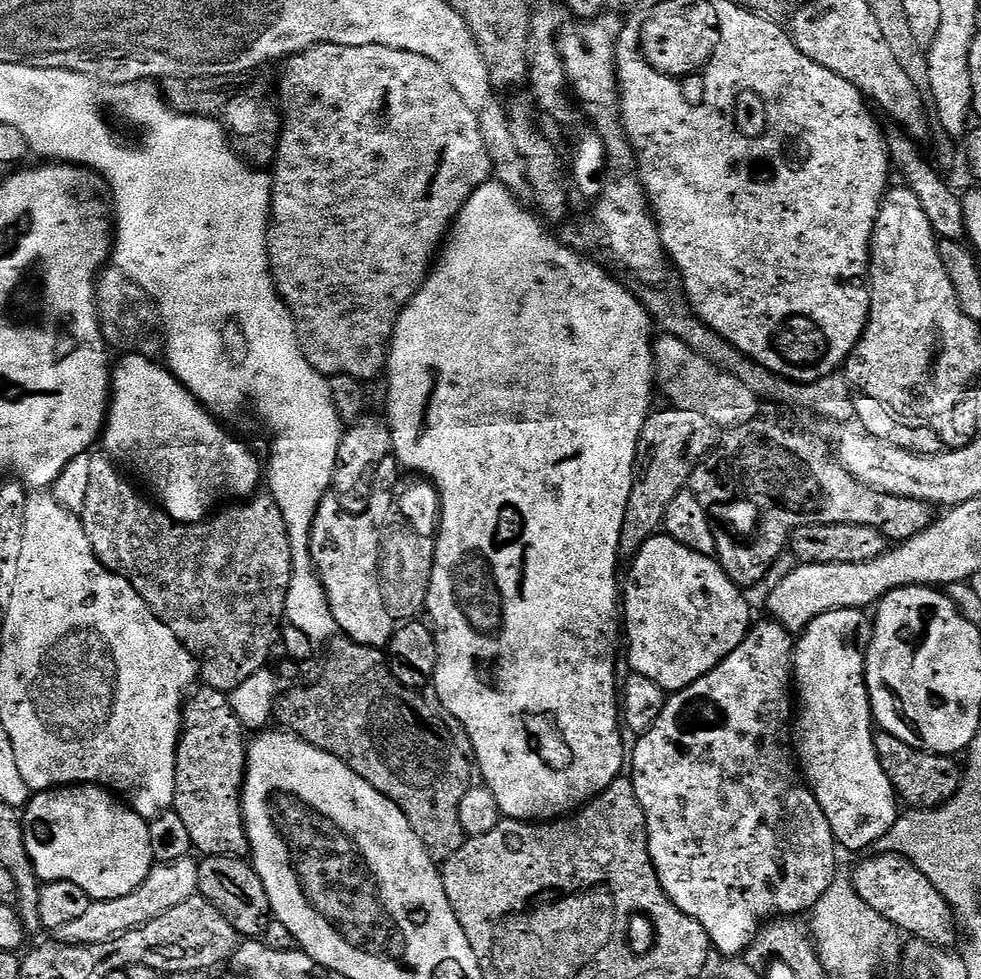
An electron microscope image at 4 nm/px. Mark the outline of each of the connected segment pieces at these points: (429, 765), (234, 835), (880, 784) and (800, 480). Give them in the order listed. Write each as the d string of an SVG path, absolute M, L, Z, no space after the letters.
M336 638L333 639L331 643L327 645L326 651L328 651L328 657L326 657L324 660L324 676L318 677L317 680L313 682L312 688L300 688L301 686L296 686L291 689L293 690L293 692L288 692L285 694L285 696L283 693L283 695L279 697L278 703L276 705L276 711L274 713L275 723L279 725L281 729L287 730L299 736L301 740L304 740L308 744L314 745L314 747L317 748L318 750L322 750L326 754L330 754L334 758L338 758L346 766L350 766L350 770L354 770L354 774L358 774L358 778L362 778L366 782L370 782L370 786L374 786L374 790L378 790L379 792L384 793L384 795L389 796L391 800L393 800L400 807L400 809L404 811L404 813L406 814L406 818L410 822L410 826L414 830L414 834L418 834L418 838L422 841L422 843L424 843L425 846L428 847L428 853L430 854L430 858L432 860L437 862L443 862L449 860L450 858L454 858L454 854L458 854L458 850L462 850L462 846L464 845L464 841L466 839L464 835L464 831L462 830L462 818L458 816L458 806L462 806L461 799L464 796L464 791L466 791L466 789L468 789L470 786L469 781L464 781L464 776L462 774L467 770L468 764L470 768L470 760L469 757L466 755L466 752L465 752L466 757L464 757L463 750L460 749L459 746L456 745L454 741L452 741L452 736L450 733L448 733L447 726L444 725L442 721L440 721L441 713L437 711L435 707L433 707L434 709L432 709L431 706L428 705L427 702L424 701L422 697L420 697L423 695L421 695L421 693L417 691L417 689L407 688L406 686L402 686L402 682L398 682L398 678L394 678L394 674L392 673L392 671L390 670L390 666L388 665L387 655L385 655L385 653L381 651L381 649L371 648L370 646L366 646L365 644L359 644L358 642L354 642L353 640L349 640L347 638Z
M200 686L187 697L184 706L172 808L182 818L192 847L201 857L243 857L249 851L242 803L244 775L248 772L246 729L228 698L229 693Z
M862 608L822 614L822 618L814 618L807 630L799 633L792 653L792 675L798 693L794 727L790 732L794 756L818 806L822 806L822 814L826 814L826 822L830 822L837 845L852 852L876 846L898 817L898 797L872 741L874 717L866 682L866 653L868 641L872 639L872 626L869 613Z
M760 423L725 435L728 437L719 441L714 454L695 468L688 487L698 502L709 510L719 509L742 494L743 499L760 511L759 528L747 542L741 542L727 530L716 538L715 559L742 590L766 578L775 560L789 547L792 534L802 526L870 526L883 532L889 541L899 542L922 534L922 530L932 525L934 512L929 505L870 490L865 484L859 484L840 465L839 459L832 457L831 460L818 441L787 432L776 424Z

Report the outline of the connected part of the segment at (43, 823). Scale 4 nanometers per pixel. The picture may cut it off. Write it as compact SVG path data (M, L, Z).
M78 784L35 793L23 809L22 823L26 850L41 881L74 882L74 886L82 886L93 901L122 898L138 890L138 886L142 886L142 882L146 882L152 873L154 861L150 850L149 821L142 819L106 788L95 784Z

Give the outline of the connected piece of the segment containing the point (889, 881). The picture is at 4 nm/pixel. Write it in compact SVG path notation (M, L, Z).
M876 854L873 860L864 860L860 865L851 869L852 886L858 898L866 902L878 914L889 920L891 924L896 925L901 933L910 935L909 937L922 940L935 946L945 946L952 944L956 938L958 940L958 927L956 918L953 915L951 906L944 900L942 894L931 884L930 879L922 874L921 870L915 868L907 859L896 855Z

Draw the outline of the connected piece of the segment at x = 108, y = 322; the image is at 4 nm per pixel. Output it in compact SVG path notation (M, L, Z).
M114 266L105 267L96 281L96 314L104 343L113 353L156 360L159 352L161 355L165 351L166 333L156 305L133 280Z

